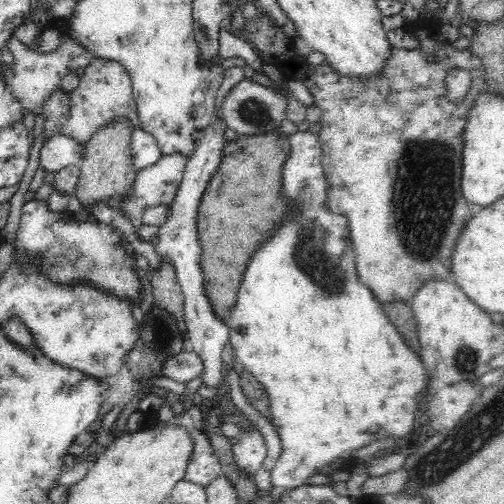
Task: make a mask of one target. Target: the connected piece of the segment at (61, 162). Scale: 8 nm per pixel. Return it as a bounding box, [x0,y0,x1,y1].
[39,133,85,172]

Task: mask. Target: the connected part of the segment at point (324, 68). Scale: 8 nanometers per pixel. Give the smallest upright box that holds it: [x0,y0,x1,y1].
[244,12,486,304]

